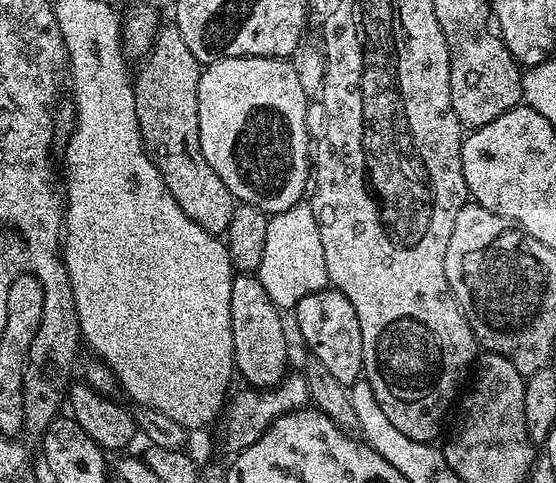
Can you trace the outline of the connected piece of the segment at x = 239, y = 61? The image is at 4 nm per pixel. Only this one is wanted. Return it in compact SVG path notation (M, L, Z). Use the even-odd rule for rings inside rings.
M241 55L231 59L217 59L215 63L207 63L202 68L200 85L198 86L198 116L200 117L200 149L204 153L204 161L212 165L216 177L228 185L228 189L234 194L238 203L247 203L266 212L267 216L280 213L284 209L292 209L292 205L303 202L302 190L307 190L308 180L312 175L312 139L310 143L310 131L306 128L306 98L308 92L303 87L300 77L296 77L296 69L293 62L286 59L265 59L264 57L252 57Z

